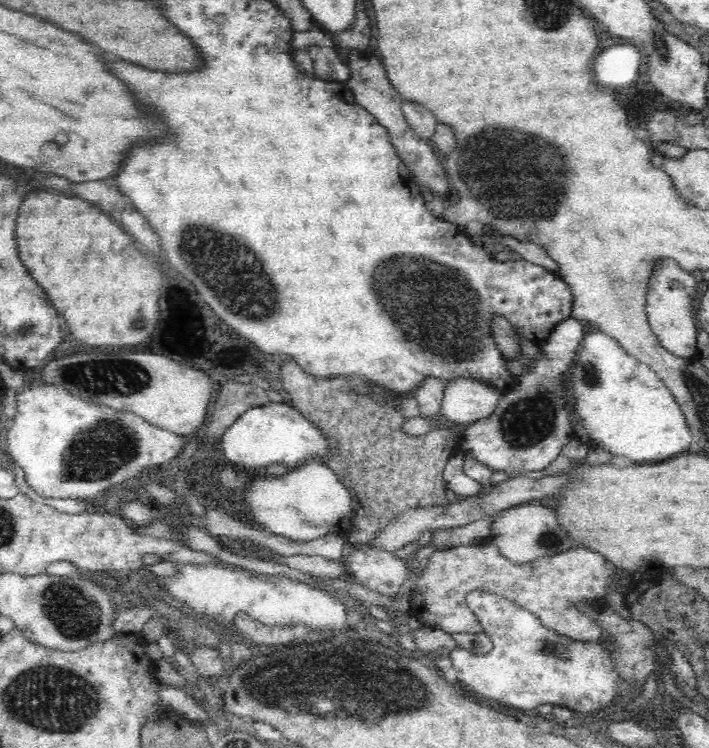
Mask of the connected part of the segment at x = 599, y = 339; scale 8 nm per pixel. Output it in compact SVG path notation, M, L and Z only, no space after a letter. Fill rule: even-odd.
M595 328L586 330L585 338L577 350L577 361L569 377L572 391L572 418L577 436L591 449L602 446L610 454L628 458L630 462L659 462L689 450L692 433L681 406L662 382L662 379L643 362L630 356L612 338Z

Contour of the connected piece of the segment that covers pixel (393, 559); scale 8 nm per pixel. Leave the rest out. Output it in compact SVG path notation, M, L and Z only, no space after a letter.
M369 545L346 548L342 560L353 582L391 597L397 594L411 574L408 559Z

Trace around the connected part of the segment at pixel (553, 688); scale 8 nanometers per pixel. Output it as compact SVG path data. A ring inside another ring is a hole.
M473 590L466 594L465 603L478 618L482 632L490 637L493 648L486 654L474 654L459 644L456 648L450 649L449 658L453 664L455 681L465 684L482 696L523 710L534 711L540 704L556 704L577 714L592 712L612 703L617 694L617 687L622 681L613 670L613 662L602 639L582 642L556 634L553 630L548 630L532 612L518 607L499 594Z

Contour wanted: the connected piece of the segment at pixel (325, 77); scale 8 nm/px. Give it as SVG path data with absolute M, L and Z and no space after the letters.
M311 45L306 48L314 63L314 76L322 81L335 81L346 84L351 71L342 63L332 47Z

